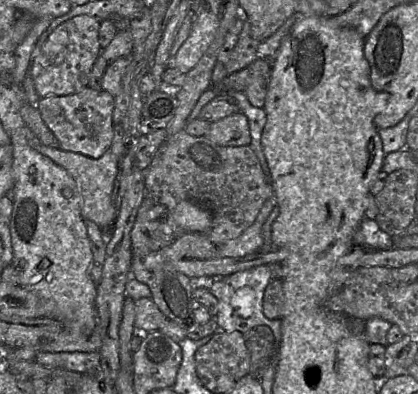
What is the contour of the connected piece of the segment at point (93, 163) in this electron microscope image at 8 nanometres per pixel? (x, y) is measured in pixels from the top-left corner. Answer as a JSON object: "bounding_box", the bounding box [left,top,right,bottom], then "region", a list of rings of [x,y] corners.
{"bounding_box":[30,137,119,232],"region":[[[34,137],[30,139],[30,145],[64,168],[75,179],[81,196],[83,219],[95,222],[104,232],[111,230],[117,216],[117,210],[112,201],[112,191],[118,173],[119,158],[109,149],[101,157],[94,159],[59,147],[45,146]]]}

